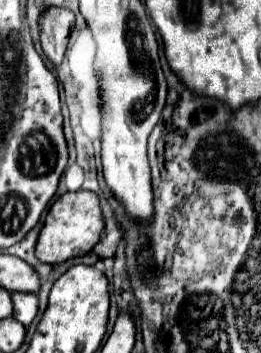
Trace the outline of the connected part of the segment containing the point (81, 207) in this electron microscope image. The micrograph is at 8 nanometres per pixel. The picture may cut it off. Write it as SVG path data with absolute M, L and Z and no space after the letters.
M84 189L74 193L64 193L54 201L54 205L46 215L36 245L36 257L42 263L62 263L72 257L82 257L94 249L94 245L100 241L102 231L104 231L104 217L102 217L98 195Z

